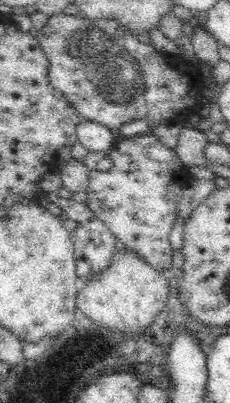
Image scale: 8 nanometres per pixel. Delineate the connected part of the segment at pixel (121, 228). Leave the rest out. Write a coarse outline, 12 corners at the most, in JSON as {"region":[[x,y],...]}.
{"region":[[149,132],[89,170],[85,204],[119,245],[171,268],[187,177]]}

